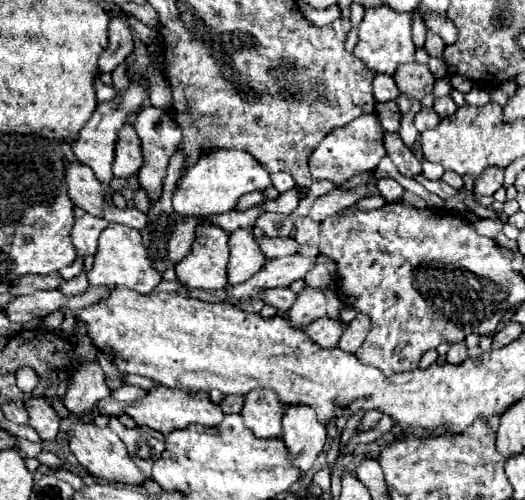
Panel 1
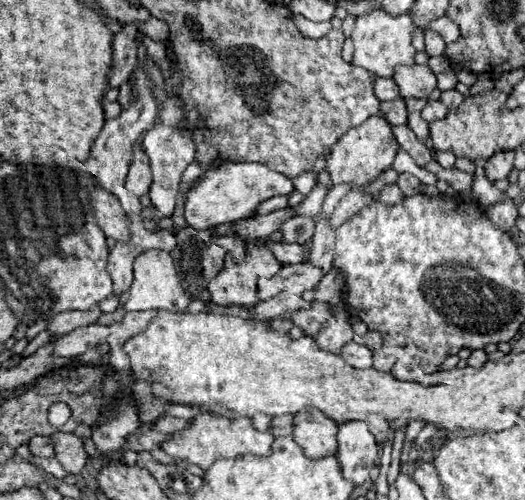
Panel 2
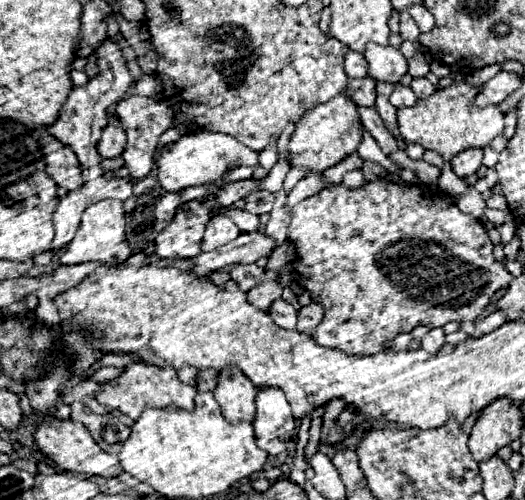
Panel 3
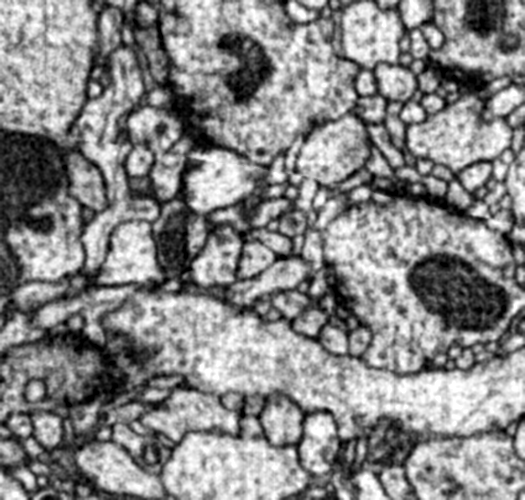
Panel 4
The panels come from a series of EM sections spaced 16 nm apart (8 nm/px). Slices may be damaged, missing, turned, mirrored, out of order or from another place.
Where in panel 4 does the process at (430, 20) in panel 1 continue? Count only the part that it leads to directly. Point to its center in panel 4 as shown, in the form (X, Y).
(435, 38)

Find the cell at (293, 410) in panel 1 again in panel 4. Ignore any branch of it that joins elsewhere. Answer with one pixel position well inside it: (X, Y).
(318, 450)

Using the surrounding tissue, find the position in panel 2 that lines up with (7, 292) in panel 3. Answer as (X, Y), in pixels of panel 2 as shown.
(79, 340)

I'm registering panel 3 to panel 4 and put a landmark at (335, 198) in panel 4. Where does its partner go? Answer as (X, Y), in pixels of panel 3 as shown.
(306, 180)

